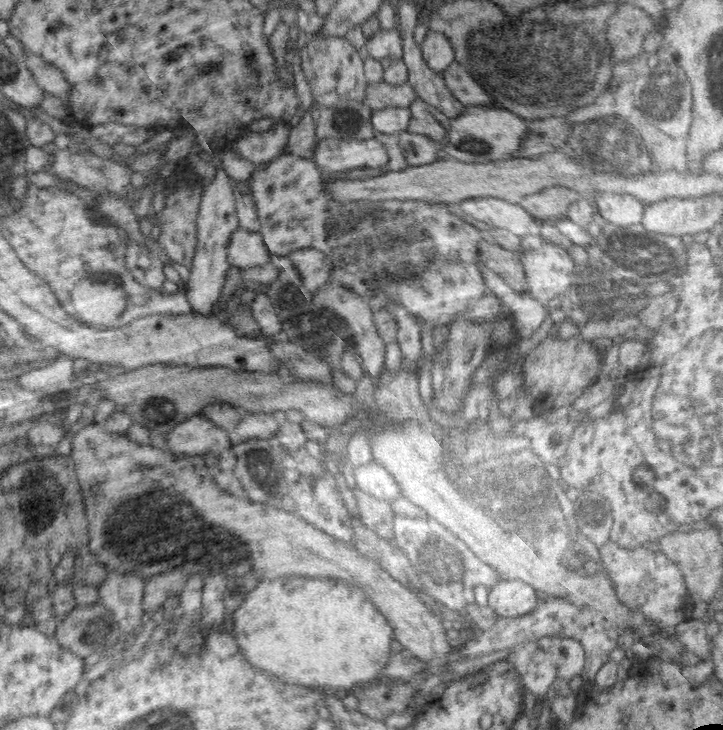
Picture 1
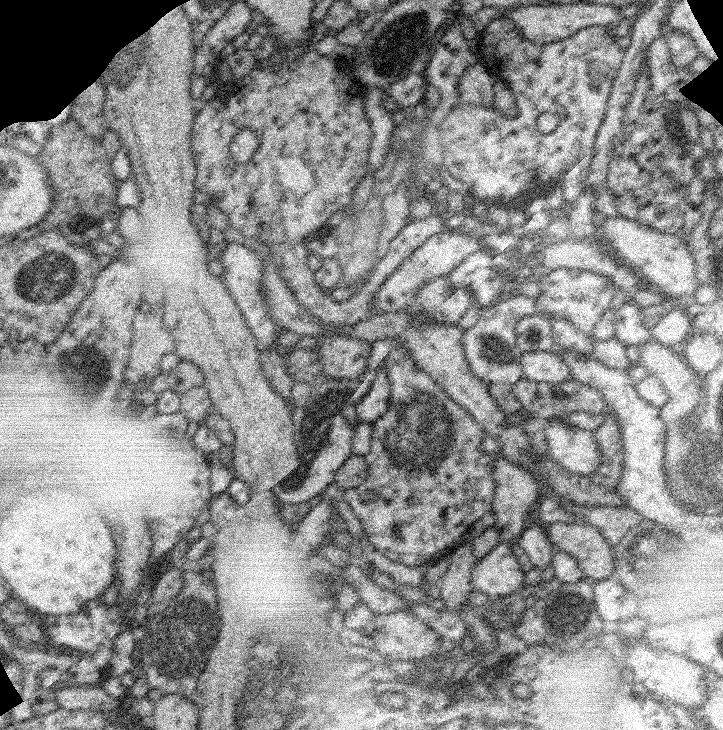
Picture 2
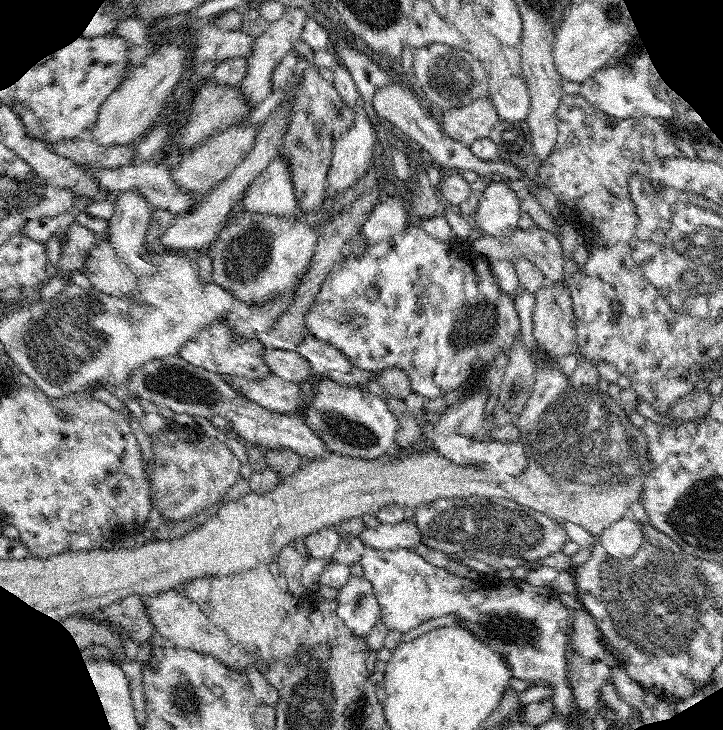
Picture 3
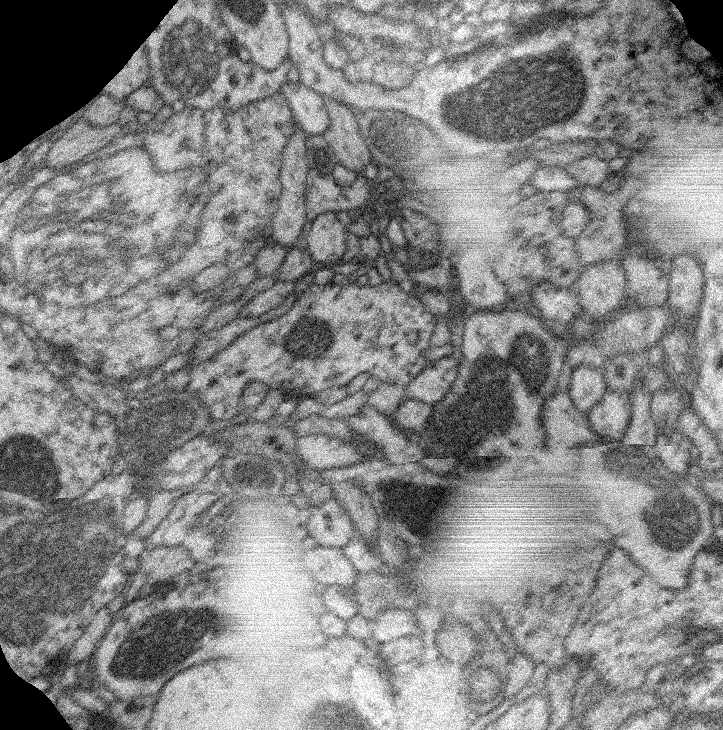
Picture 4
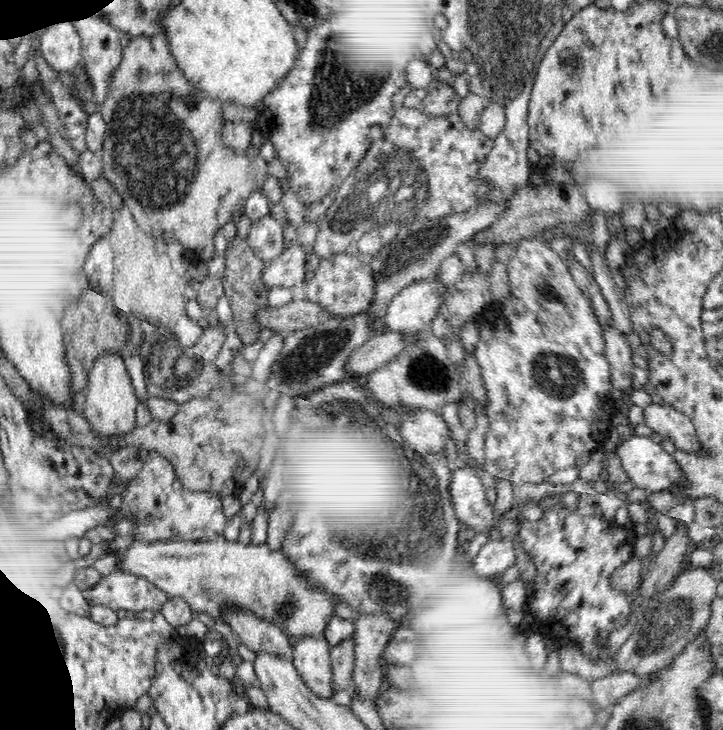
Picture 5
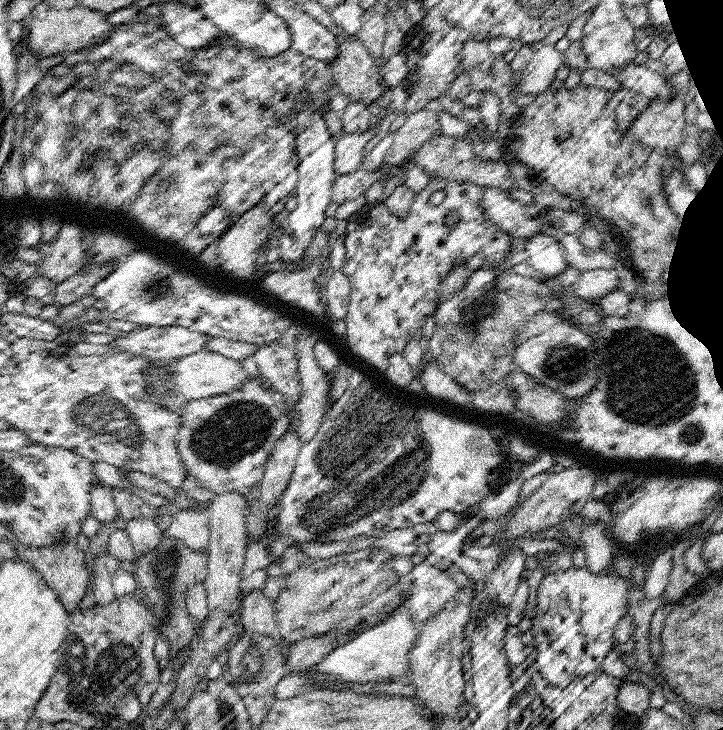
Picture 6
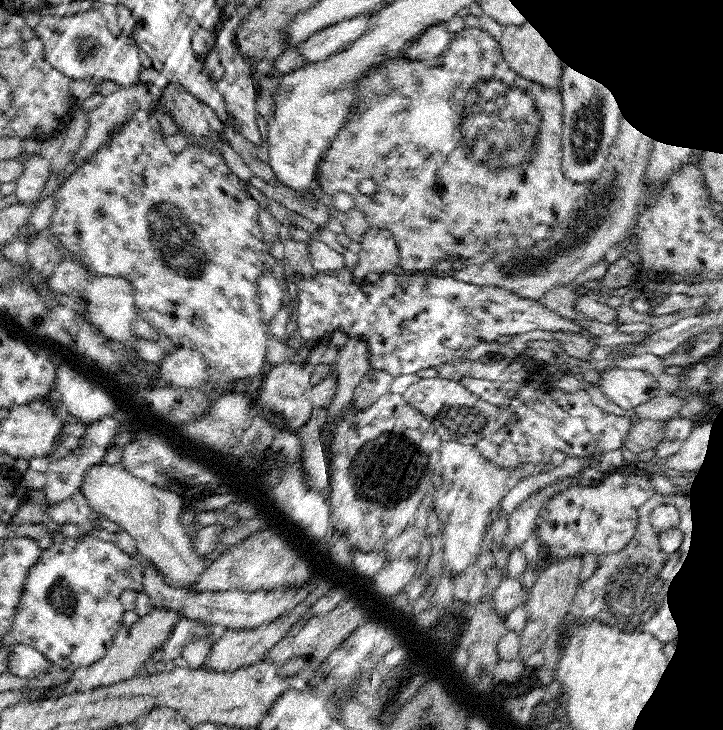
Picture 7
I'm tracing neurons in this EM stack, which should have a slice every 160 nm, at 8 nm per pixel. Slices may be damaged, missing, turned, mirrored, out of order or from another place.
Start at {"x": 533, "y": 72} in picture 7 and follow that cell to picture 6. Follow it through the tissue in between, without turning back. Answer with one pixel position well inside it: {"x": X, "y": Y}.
{"x": 52, "y": 30}

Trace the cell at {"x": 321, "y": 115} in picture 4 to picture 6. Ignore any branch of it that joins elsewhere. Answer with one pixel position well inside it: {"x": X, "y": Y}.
{"x": 310, "y": 39}

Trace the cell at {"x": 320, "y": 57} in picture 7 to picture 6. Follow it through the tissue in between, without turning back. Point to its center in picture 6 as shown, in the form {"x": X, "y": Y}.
{"x": 229, "y": 0}

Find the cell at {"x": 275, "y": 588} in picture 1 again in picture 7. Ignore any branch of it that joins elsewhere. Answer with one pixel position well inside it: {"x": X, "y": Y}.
{"x": 614, "y": 685}

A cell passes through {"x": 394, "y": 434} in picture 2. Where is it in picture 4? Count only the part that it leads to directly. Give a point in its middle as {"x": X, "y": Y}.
{"x": 333, "y": 335}

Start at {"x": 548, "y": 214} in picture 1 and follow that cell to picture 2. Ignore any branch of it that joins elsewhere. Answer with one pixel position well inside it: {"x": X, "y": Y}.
{"x": 587, "y": 545}

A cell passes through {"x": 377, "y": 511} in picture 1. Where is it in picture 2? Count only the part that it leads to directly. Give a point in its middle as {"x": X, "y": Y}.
{"x": 167, "y": 585}

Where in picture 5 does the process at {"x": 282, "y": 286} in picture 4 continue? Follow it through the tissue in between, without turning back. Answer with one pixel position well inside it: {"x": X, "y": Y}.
{"x": 618, "y": 352}

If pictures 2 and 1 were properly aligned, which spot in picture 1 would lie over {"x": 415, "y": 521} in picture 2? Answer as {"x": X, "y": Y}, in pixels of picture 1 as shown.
{"x": 476, "y": 295}

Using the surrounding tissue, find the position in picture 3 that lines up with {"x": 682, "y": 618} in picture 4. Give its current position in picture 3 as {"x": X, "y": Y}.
{"x": 34, "y": 487}

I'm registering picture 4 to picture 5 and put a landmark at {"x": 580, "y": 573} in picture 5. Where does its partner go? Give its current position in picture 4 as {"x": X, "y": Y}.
{"x": 426, "y": 242}

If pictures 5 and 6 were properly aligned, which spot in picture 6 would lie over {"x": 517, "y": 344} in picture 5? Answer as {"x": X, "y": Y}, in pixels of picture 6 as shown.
{"x": 237, "y": 307}

